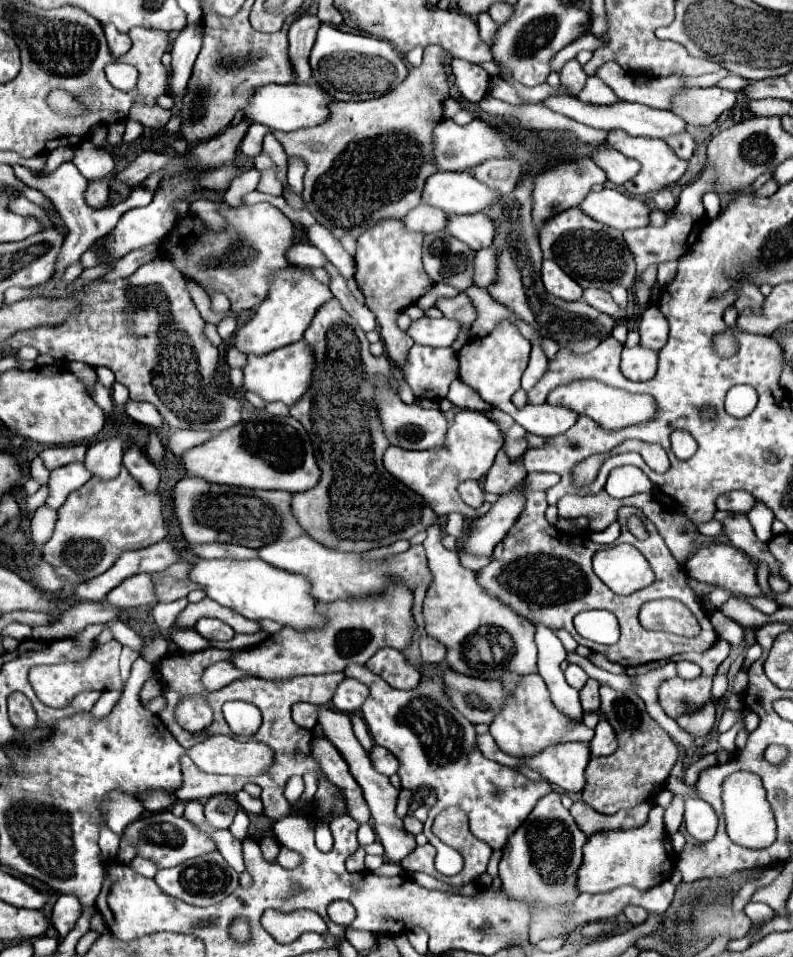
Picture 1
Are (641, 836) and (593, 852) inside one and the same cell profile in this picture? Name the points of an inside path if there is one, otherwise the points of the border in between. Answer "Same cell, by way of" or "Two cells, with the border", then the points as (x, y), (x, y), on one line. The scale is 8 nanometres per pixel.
Same cell, by way of (617, 847)

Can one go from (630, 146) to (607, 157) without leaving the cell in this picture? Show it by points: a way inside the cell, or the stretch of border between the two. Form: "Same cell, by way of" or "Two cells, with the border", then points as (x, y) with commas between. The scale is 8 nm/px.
Two cells, with the border (606, 145), (612, 146), (616, 151), (620, 151), (620, 153), (623, 153), (630, 159), (635, 159), (641, 165), (640, 172), (622, 188)

